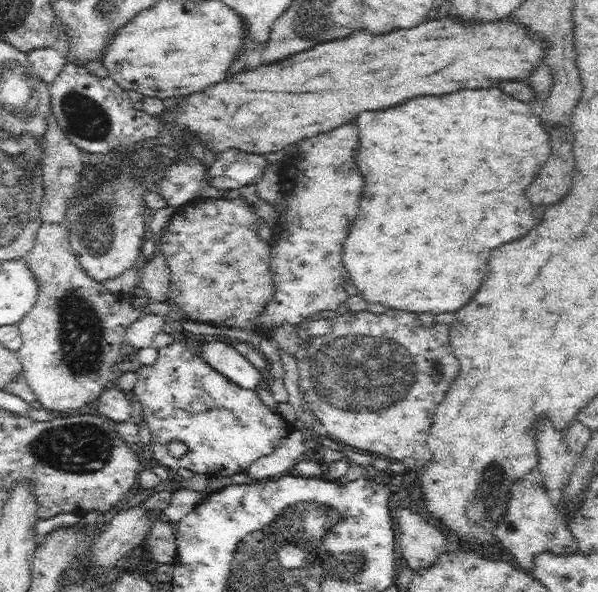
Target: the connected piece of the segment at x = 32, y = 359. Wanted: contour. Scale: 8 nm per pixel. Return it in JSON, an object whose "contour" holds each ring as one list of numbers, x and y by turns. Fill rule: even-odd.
{"contour":[[43,221,33,252,25,259,38,276,39,298,34,308,17,323,21,335,17,358,23,377,36,398,36,406,55,413,81,408,97,400,111,386,111,374,124,358,127,326,137,316,121,292,107,290,105,282,97,282,84,272,73,253,71,238,71,229,66,223]]}

